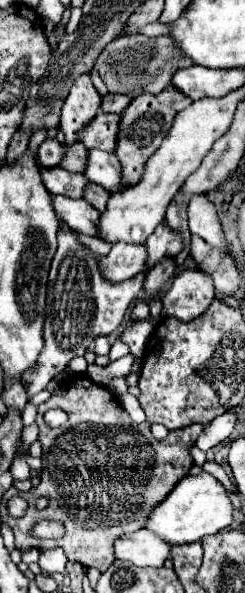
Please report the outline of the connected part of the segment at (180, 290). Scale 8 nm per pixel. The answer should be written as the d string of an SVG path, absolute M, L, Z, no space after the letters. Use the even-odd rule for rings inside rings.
M186 268L180 272L170 288L164 292L162 318L178 318L190 322L198 318L214 300L214 284L210 276L198 272L196 268Z

